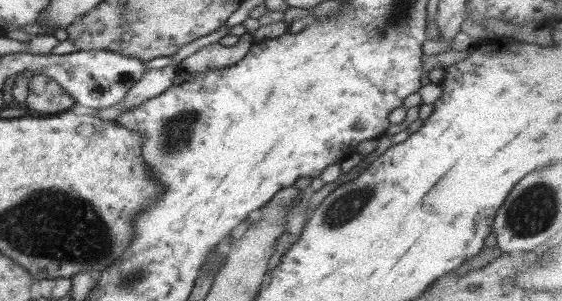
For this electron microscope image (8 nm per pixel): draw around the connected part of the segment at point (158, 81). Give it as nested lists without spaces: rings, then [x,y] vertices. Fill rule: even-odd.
[[[164,66],[161,69],[146,70],[142,78],[133,84],[127,95],[115,105],[97,110],[94,115],[106,122],[114,122],[120,113],[132,109],[146,99],[158,96],[172,86],[176,68]]]

